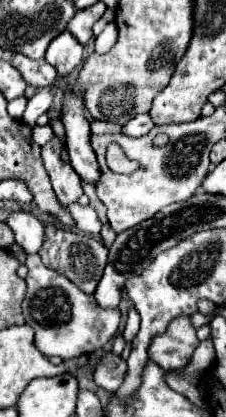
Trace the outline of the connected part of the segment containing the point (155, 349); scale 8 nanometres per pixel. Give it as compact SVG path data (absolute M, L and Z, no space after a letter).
M183 314L173 318L165 332L153 336L147 354L149 360L169 372L173 368L183 368L183 364L191 360L197 344L199 340L195 336L191 316Z

